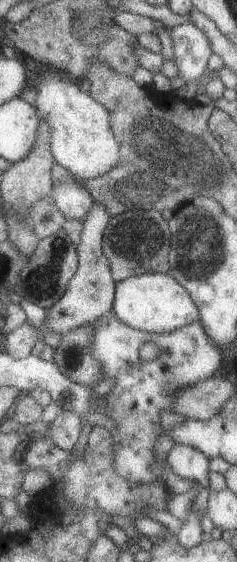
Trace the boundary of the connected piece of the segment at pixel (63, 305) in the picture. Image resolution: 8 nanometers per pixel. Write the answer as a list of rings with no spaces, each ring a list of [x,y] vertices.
[[[93,203],[82,220],[79,243],[76,246],[77,266],[73,276],[67,281],[63,294],[45,312],[42,328],[37,328],[37,340],[41,340],[43,329],[58,335],[65,334],[79,325],[89,325],[103,313],[109,312],[114,295],[115,281],[110,275],[106,256],[103,255],[103,229],[109,215],[99,203]]]

